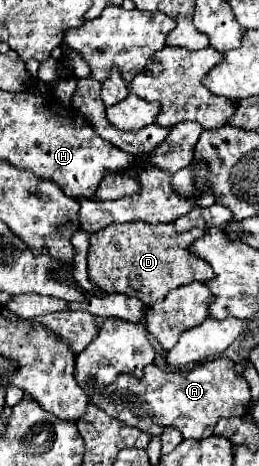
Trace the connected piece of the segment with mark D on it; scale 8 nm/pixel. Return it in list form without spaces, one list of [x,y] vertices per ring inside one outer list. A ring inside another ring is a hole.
[[[112,223],[90,235],[88,279],[106,293],[136,295],[144,305],[154,305],[174,287],[214,277],[212,267],[188,251],[188,245],[200,235],[202,229],[176,233],[174,225],[170,223]]]

